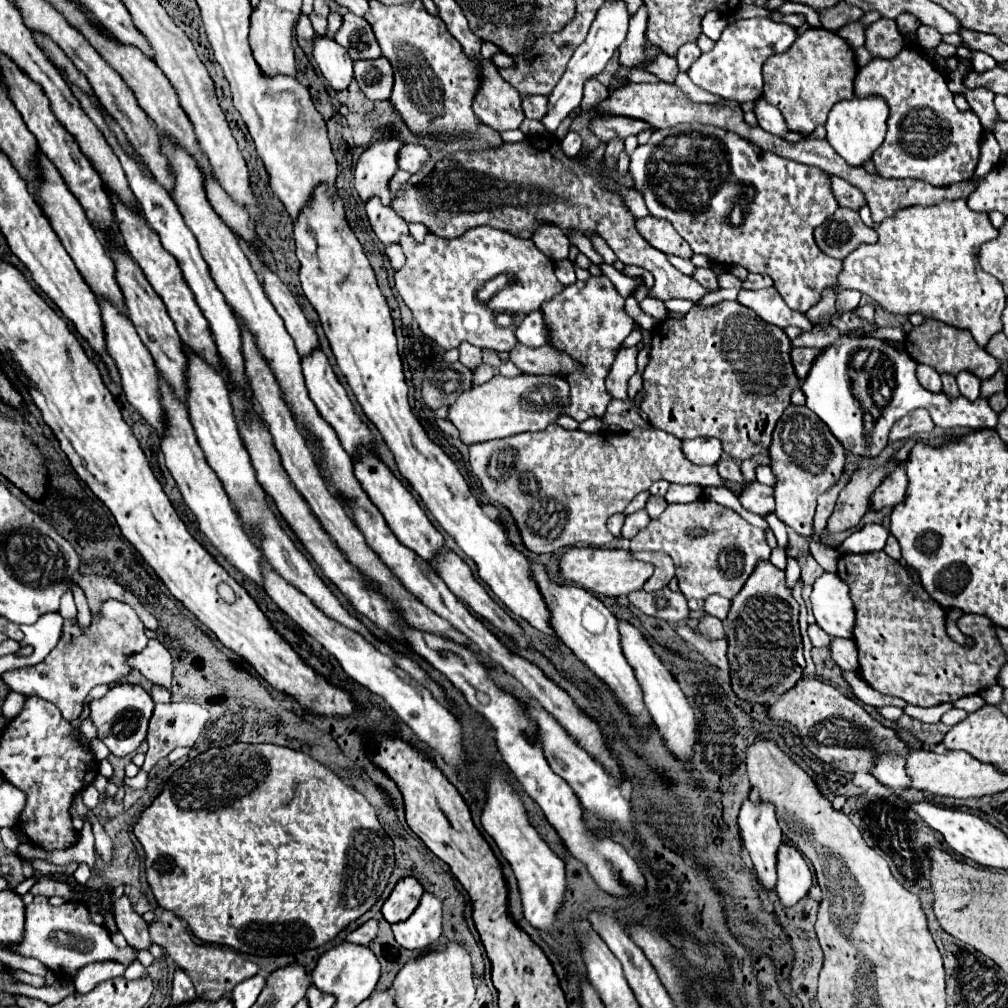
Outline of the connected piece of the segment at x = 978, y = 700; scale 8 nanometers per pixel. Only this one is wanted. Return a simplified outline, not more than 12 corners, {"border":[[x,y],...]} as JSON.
{"border":[[980,694],[962,696],[954,706],[966,712],[986,704]]}

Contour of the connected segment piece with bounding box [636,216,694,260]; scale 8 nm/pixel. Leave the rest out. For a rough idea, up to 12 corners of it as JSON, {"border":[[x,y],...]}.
{"border":[[654,216],[638,218],[644,240],[664,254],[690,260],[694,254],[686,240]]}

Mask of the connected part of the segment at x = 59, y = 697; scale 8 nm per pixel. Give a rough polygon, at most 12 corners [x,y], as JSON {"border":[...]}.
{"border":[[110,600],[90,630],[66,620],[40,664],[8,670],[14,692],[74,722],[88,692],[130,672],[148,638]]}

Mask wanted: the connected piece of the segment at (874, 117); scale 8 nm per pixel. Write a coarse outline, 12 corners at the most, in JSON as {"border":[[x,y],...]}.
{"border":[[840,100],[826,140],[850,166],[882,144],[888,104]]}

